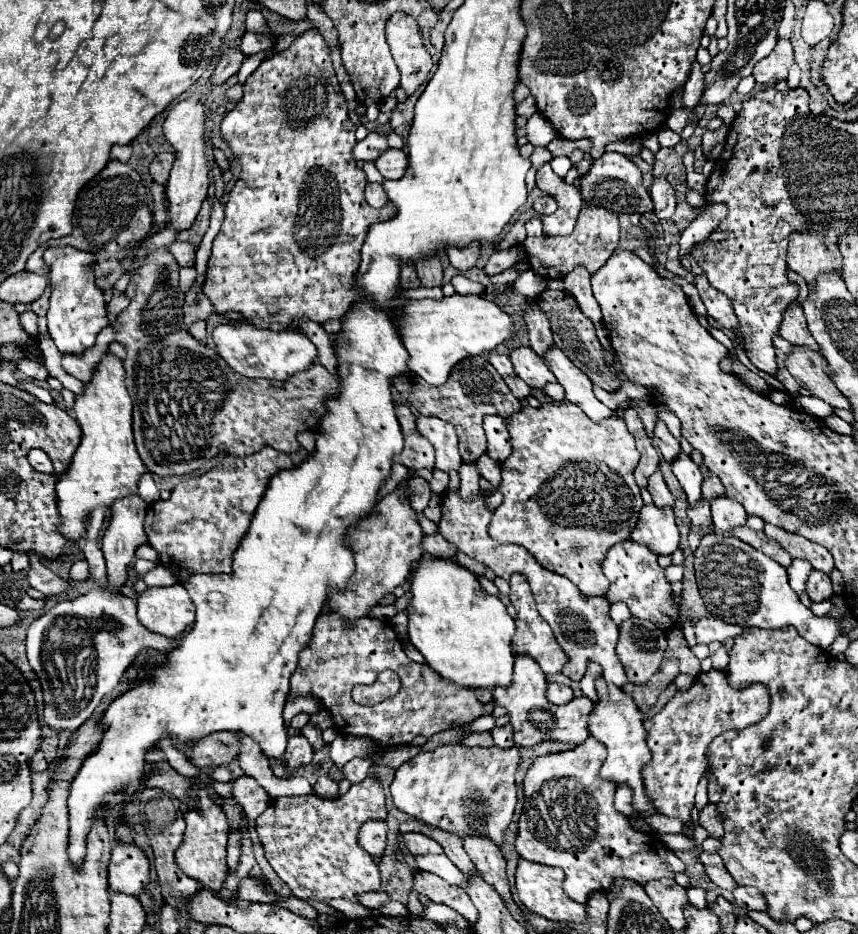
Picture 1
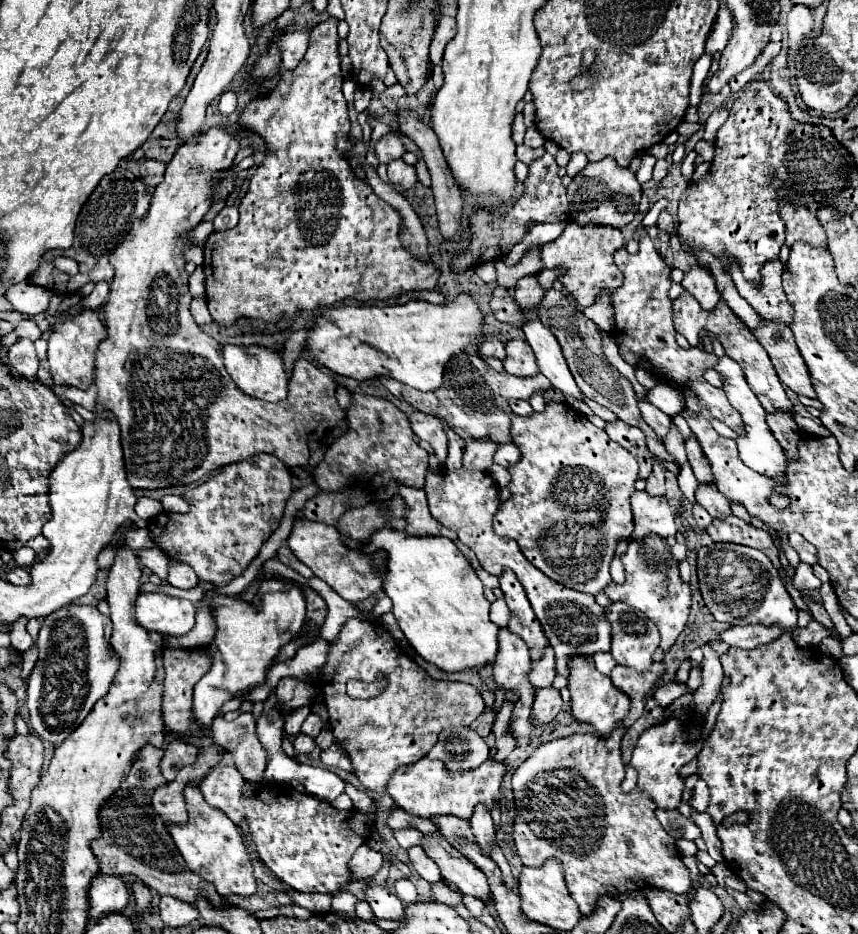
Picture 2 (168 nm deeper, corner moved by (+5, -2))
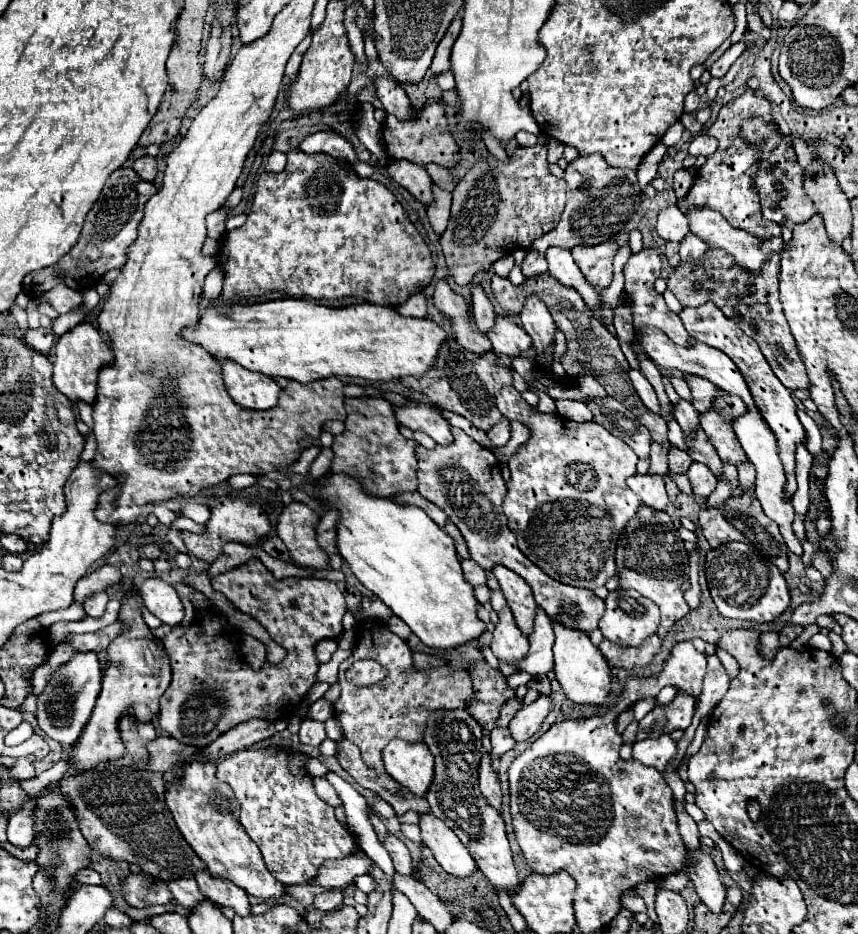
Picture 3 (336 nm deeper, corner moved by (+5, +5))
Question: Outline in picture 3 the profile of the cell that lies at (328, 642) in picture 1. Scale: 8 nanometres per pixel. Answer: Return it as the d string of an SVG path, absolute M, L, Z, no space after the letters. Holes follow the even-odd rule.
M379 622L361 624L359 640L353 648L353 654L339 666L339 684L341 684L341 696L333 704L335 718L341 722L345 738L351 740L353 744L357 744L363 760L379 772L383 770L381 750L393 738L403 738L407 742L423 740L425 720L431 712L435 712L439 708L445 708L445 710L465 708L465 704L473 696L471 678L469 678L467 670L453 670L449 666L431 668L431 678L423 672L415 672L413 660L411 660L411 650L405 644L405 640L401 640L385 624L379 624ZM357 658L377 660L381 666L385 666L389 670L387 678L380 684L373 684L367 688L349 684L345 680L345 672Z

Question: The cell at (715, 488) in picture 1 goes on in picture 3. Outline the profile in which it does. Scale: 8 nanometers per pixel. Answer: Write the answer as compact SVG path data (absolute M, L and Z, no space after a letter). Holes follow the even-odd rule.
M679 400L675 404L675 418L681 424L681 428L683 428L685 434L689 434L689 430L693 430L699 424L699 420L697 420L699 416L697 416L695 408L687 400Z

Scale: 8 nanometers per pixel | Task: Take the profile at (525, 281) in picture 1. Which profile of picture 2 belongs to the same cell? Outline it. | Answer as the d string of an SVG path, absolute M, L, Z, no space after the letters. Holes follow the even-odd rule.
M543 269L543 271L537 275L537 281L539 281L541 287L547 291L547 289L553 287L553 281L557 279L559 273L561 273L561 271L557 271L557 269Z

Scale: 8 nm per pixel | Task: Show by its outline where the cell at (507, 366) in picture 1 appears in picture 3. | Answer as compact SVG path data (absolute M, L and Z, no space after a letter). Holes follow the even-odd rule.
M475 284L471 288L471 300L473 300L473 316L475 316L479 330L489 332L495 322L495 312L493 312L493 304L487 298L487 294L483 292L481 284Z

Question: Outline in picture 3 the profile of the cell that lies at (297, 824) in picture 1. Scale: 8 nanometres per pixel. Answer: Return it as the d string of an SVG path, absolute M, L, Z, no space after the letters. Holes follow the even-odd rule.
M251 748L251 750L239 750L217 762L217 778L233 788L241 804L241 824L245 832L259 846L269 872L287 886L307 884L307 880L311 880L317 874L319 866L325 860L351 856L357 846L355 836L337 822L335 808L325 804L317 796L313 788L313 776L305 768L305 758L307 756L301 750L265 752L263 748Z

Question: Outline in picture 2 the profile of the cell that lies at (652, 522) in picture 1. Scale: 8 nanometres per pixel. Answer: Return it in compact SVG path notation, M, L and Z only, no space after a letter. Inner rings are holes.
M635 491L631 497L635 529L631 539L643 539L645 535L661 535L661 539L675 537L675 519L665 497L651 497L645 491Z

